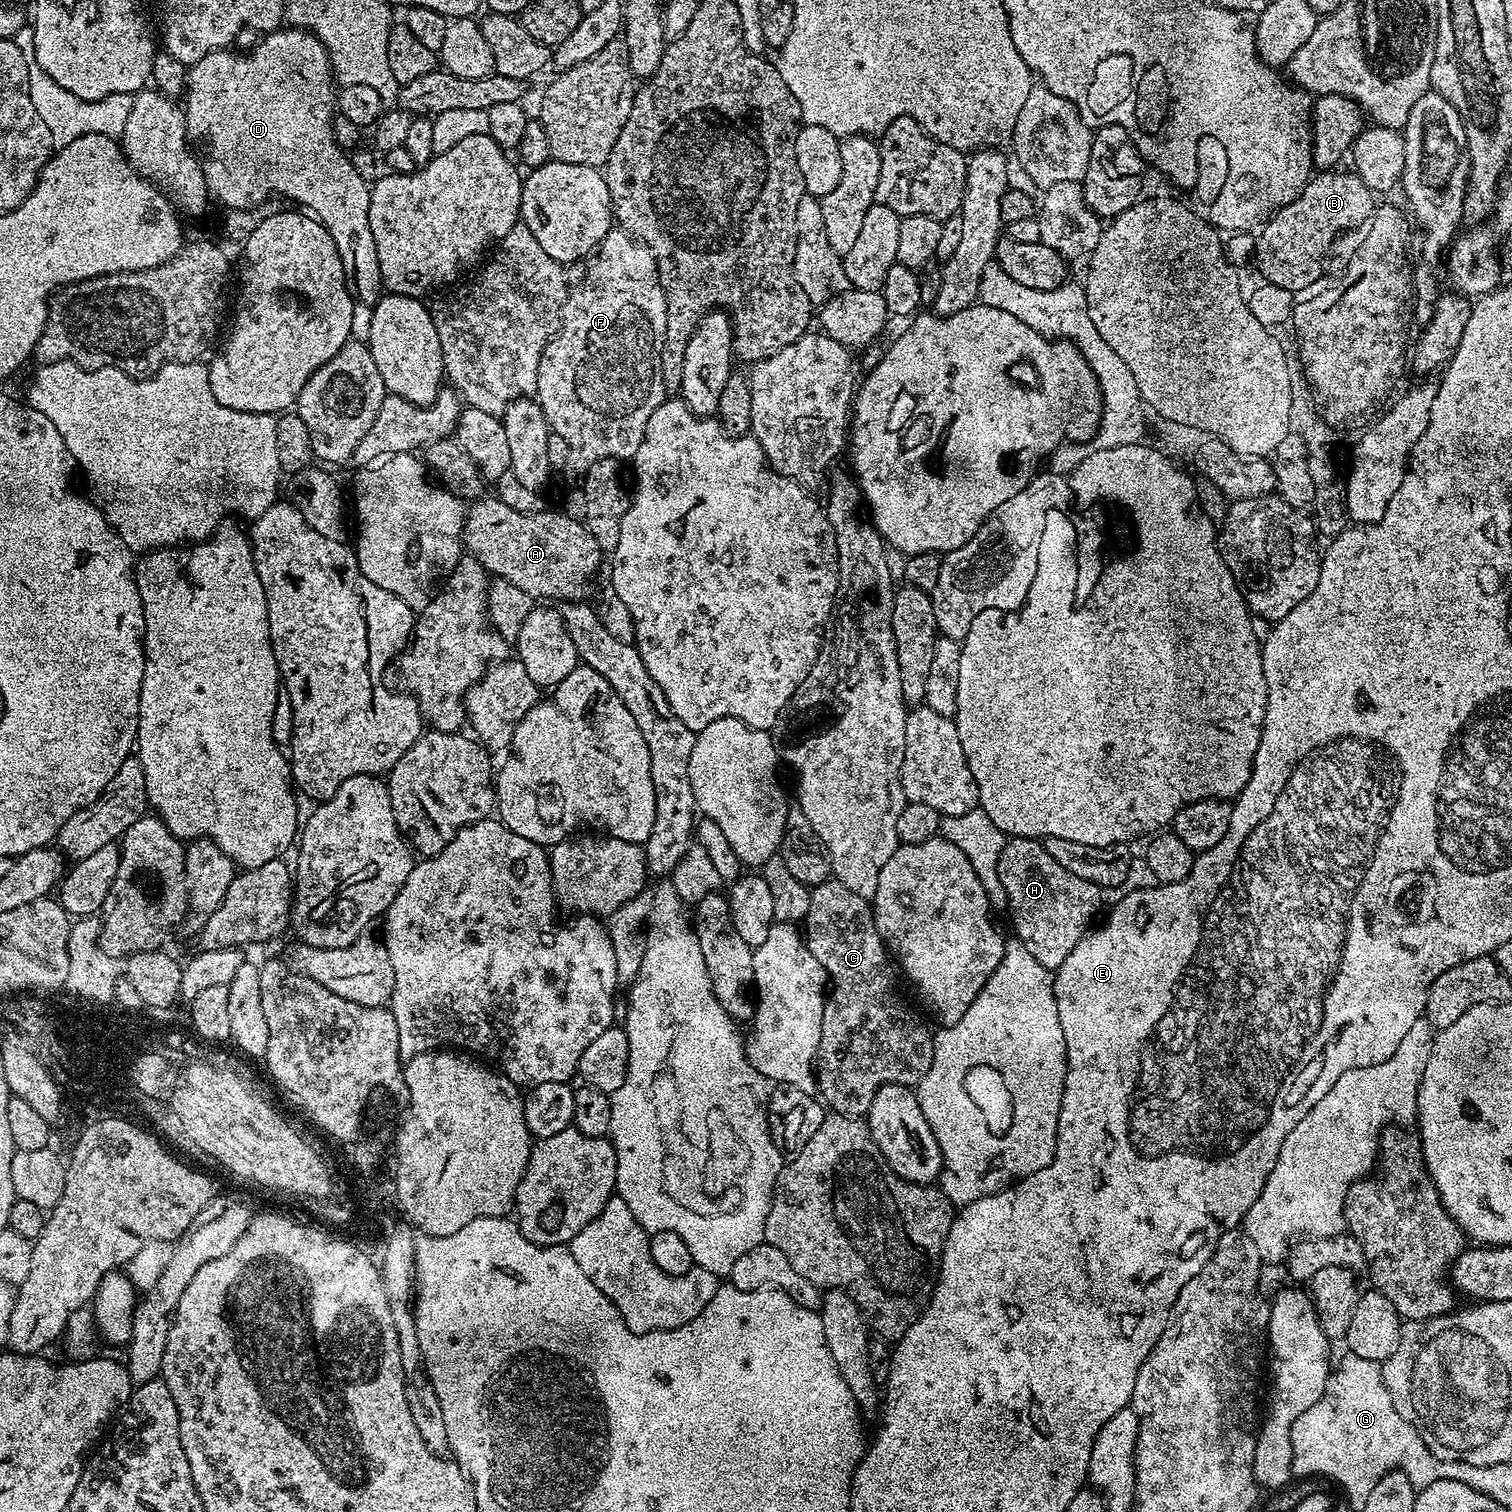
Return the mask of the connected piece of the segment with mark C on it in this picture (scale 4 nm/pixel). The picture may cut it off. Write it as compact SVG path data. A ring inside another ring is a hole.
M835 878L815 885L811 893L810 910L802 921L806 929L806 943L810 954L818 958L830 981L830 991L824 1001L822 1014L820 1050L814 1064L818 1096L831 1111L863 1117L874 1102L874 1094L882 1086L915 1086L922 1078L926 1078L926 1070L930 1070L936 1049L934 1032L924 1025L923 1018L900 997L900 992L892 981L892 968L888 965L890 953L878 934L871 903L854 894L854 890Z

